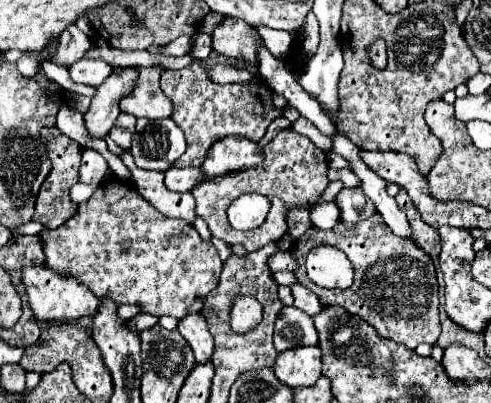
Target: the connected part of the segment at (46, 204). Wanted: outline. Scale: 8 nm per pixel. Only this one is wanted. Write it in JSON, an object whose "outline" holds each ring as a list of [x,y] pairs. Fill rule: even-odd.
{"outline":[[[42,128],[40,136],[46,142],[46,148],[48,148],[52,172],[48,174],[48,178],[44,180],[44,186],[40,186],[40,194],[36,196],[34,222],[40,222],[46,228],[58,228],[68,218],[72,218],[78,210],[78,204],[74,204],[72,198],[70,198],[70,188],[80,180],[78,170],[80,170],[80,160],[82,160],[82,146],[78,142],[70,140],[68,136],[64,136],[58,128]]]}

